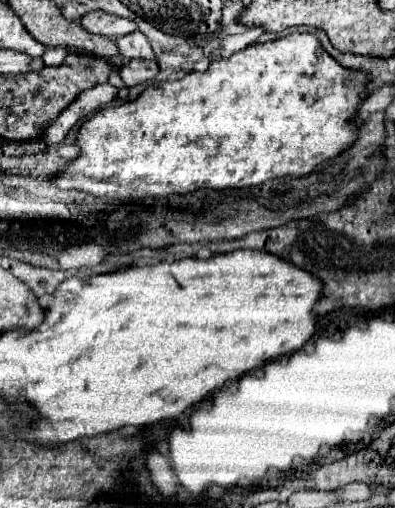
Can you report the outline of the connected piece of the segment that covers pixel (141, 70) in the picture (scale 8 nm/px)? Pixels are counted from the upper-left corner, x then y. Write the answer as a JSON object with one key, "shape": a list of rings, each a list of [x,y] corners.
{"shape":[[[130,60],[120,68],[120,78],[124,80],[124,84],[128,88],[148,82],[156,74],[158,74],[158,64],[150,62],[150,60]]]}

